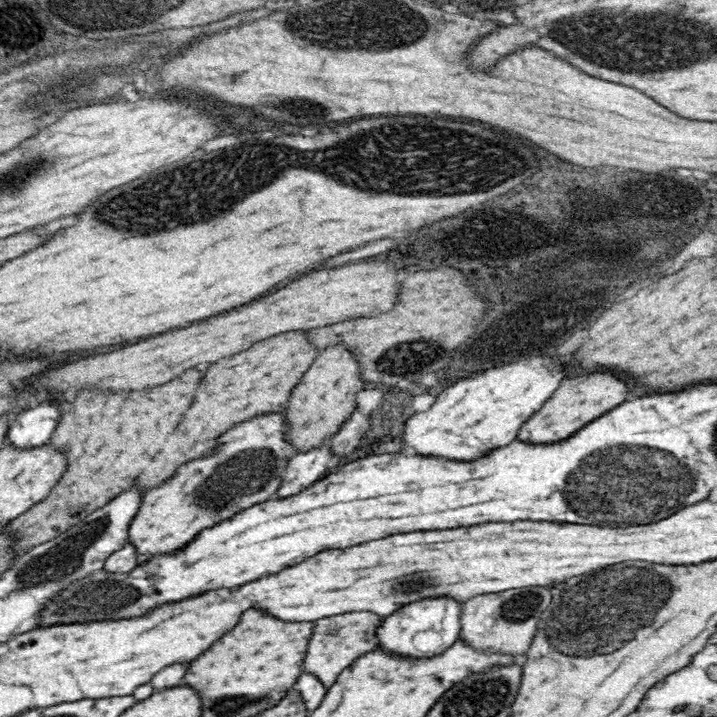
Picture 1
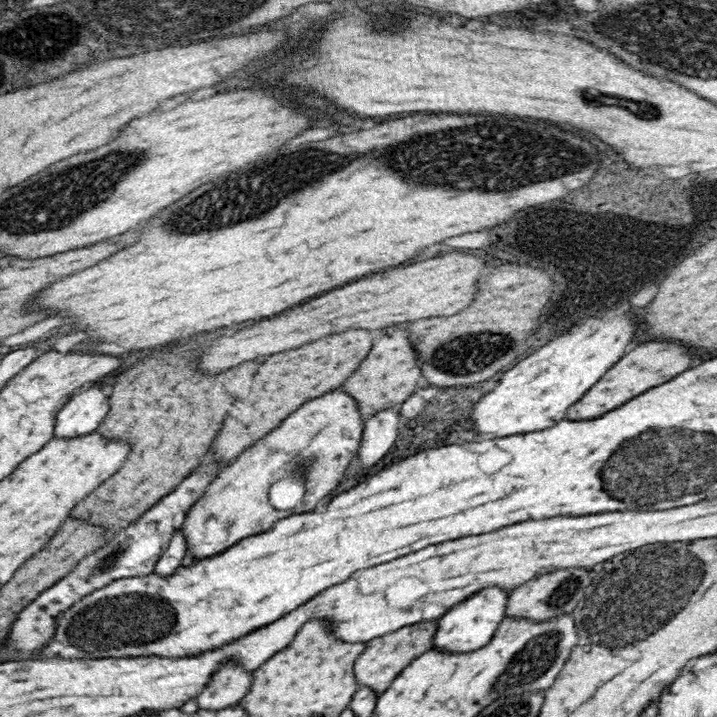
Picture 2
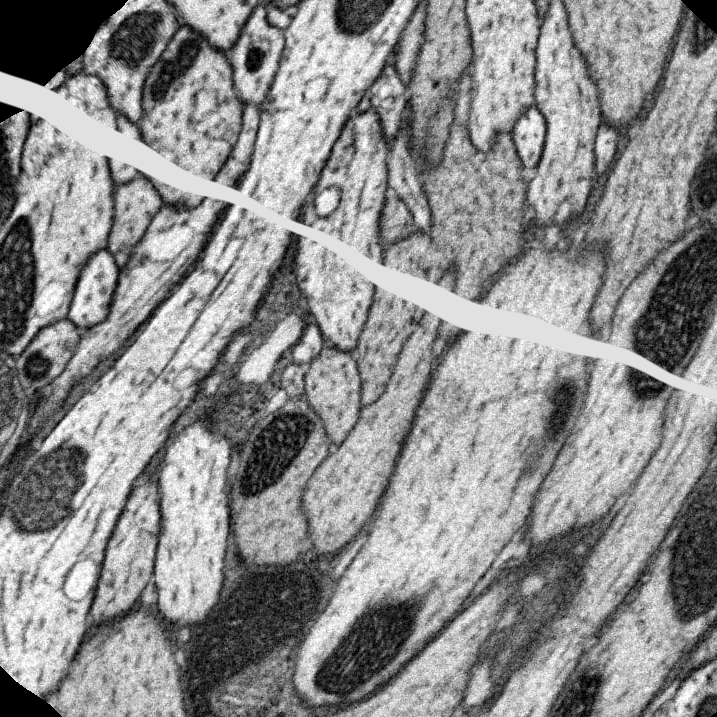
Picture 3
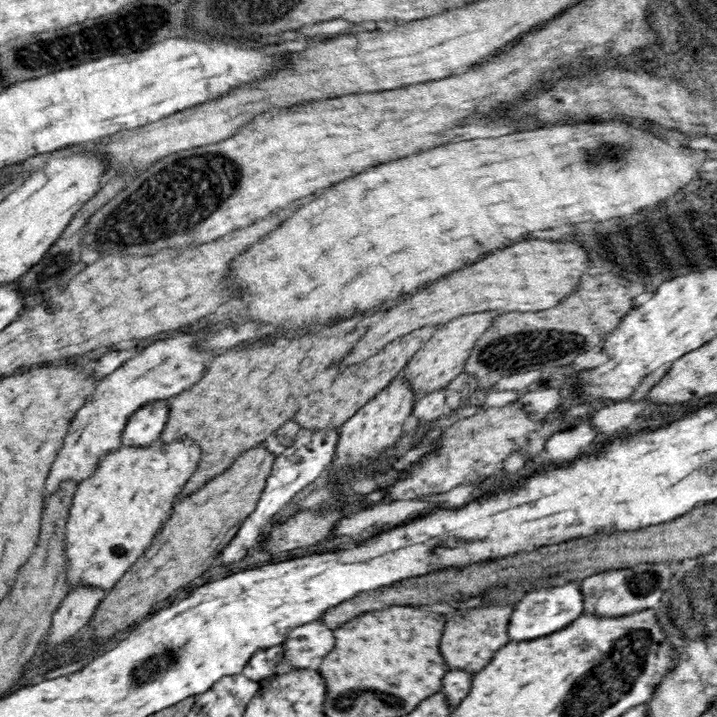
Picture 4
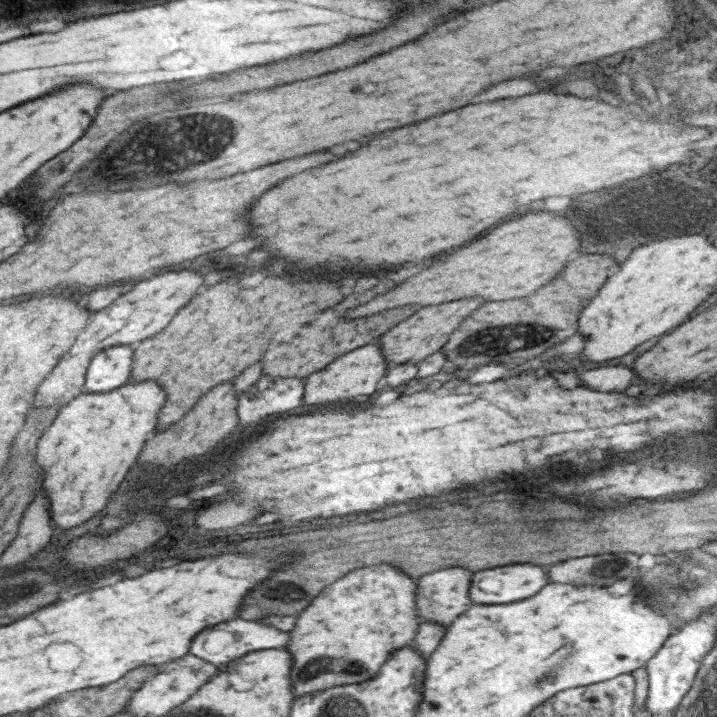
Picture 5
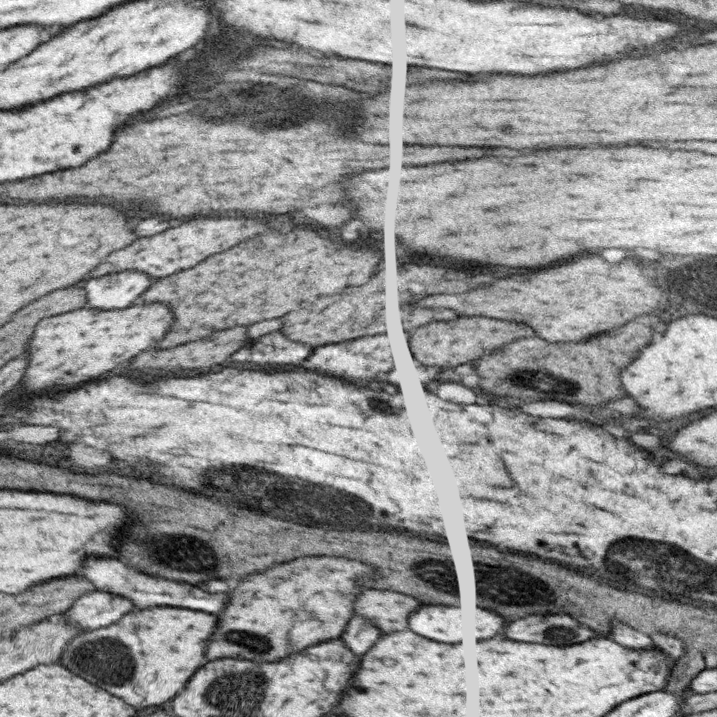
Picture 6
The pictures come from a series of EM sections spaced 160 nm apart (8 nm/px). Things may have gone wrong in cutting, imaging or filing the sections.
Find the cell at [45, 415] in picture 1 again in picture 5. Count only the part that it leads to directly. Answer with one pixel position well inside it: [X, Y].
[110, 368]

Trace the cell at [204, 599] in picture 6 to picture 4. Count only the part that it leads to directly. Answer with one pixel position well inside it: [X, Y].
[264, 664]

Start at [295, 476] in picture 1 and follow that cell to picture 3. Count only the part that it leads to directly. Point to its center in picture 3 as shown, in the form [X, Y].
[309, 346]

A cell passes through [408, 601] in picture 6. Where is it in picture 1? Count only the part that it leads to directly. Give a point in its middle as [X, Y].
[337, 642]

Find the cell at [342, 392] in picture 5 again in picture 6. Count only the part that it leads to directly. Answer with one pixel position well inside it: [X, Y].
[364, 358]

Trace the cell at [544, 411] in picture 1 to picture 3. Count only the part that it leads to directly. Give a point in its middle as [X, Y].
[129, 557]

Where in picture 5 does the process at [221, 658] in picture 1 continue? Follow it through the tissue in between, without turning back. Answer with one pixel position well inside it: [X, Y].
[342, 637]

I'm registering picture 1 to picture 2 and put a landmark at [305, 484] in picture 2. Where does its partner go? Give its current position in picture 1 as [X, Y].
[260, 479]

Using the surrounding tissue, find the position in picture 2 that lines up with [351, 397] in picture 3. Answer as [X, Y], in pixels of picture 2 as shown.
[391, 341]

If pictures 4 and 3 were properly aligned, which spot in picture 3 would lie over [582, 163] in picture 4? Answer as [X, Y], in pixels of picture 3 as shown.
[364, 652]

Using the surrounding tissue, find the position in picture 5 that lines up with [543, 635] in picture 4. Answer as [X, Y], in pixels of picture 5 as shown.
[496, 609]

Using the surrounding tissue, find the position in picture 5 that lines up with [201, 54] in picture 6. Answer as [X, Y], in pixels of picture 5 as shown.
[128, 105]

